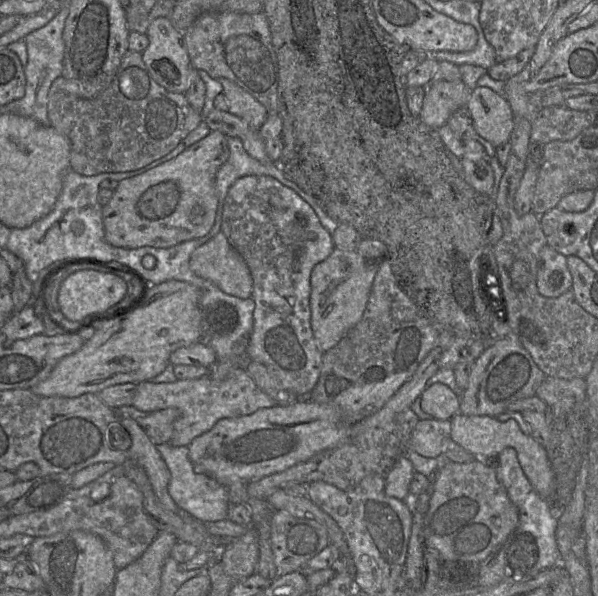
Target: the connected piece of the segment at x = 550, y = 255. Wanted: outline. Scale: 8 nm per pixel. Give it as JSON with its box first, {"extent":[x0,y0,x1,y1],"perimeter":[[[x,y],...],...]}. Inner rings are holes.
{"extent":[537,245,572,297],"perimeter":[[[545,245],[537,266],[537,289],[545,297],[558,297],[572,286],[567,256]]]}

